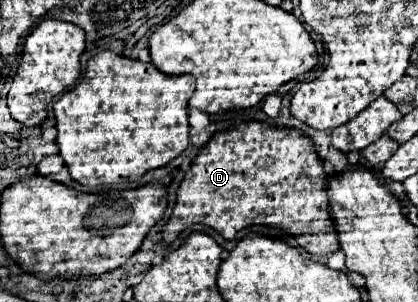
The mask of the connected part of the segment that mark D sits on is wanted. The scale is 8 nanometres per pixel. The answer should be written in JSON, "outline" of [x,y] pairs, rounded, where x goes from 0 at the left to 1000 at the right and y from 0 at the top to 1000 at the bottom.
{"outline":[[[579,404],[560,430],[517,437],[502,470],[474,503],[459,556],[445,570],[431,623],[426,662],[402,722],[388,781],[392,801],[407,808],[435,762],[455,742],[493,742],[526,768],[541,795],[555,795],[569,762],[598,742],[641,742],[665,748],[689,775],[713,788],[713,808],[756,848],[785,848],[813,828],[809,775],[794,755],[794,728],[780,709],[780,636],[775,636],[775,543],[751,497],[751,470],[703,424],[656,424],[636,404]]]}

